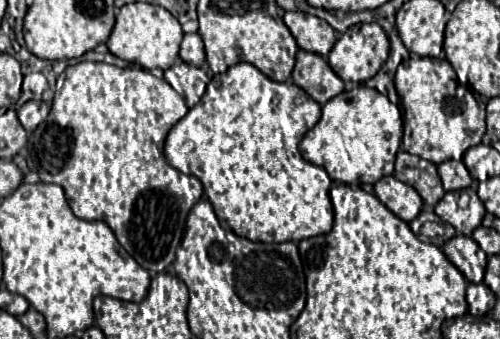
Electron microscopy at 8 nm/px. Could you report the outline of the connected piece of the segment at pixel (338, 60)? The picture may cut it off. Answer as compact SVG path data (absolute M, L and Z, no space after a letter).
M376 22L350 26L328 54L328 64L344 82L366 82L372 78L388 58L388 36Z

